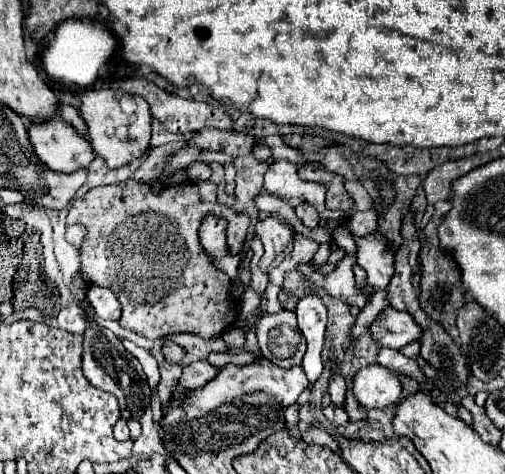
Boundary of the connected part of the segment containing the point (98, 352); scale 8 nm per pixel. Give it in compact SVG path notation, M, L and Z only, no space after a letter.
M81 300L81 310L85 314L85 320L87 320L87 328L85 328L85 334L83 334L83 374L85 378L99 390L103 392L111 392L119 406L121 406L121 416L123 418L137 418L141 416L141 412L147 408L149 404L149 396L151 396L151 390L149 390L149 384L147 384L147 376L143 374L143 366L139 364L139 360L129 354L121 340L113 336L111 330L105 330L103 326L95 324L89 314L93 312L93 306L89 304L89 300Z

